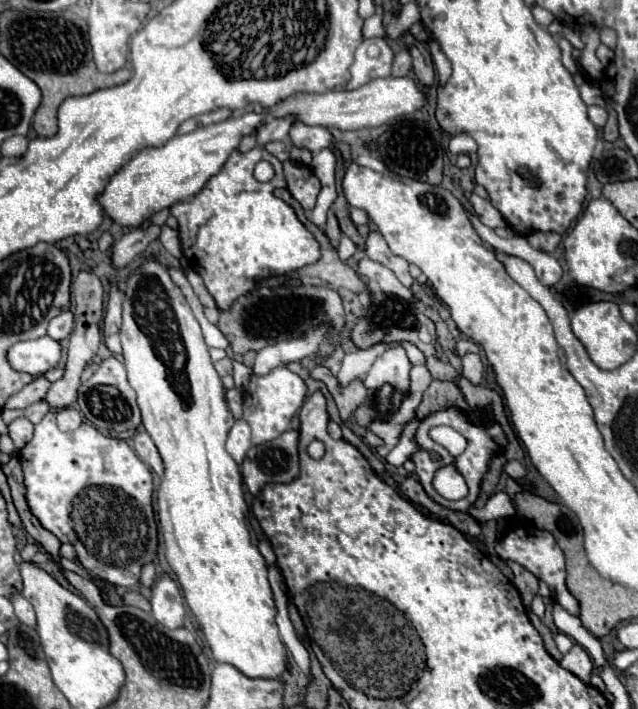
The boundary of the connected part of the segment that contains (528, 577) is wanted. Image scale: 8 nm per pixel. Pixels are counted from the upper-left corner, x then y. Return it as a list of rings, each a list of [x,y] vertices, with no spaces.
[[[508,561],[508,565],[510,565],[512,573],[514,573],[512,583],[514,583],[516,589],[518,589],[524,607],[530,609],[530,603],[532,603],[534,595],[538,593],[538,579],[536,579],[530,571],[526,571],[524,567],[520,567],[518,563],[514,563],[514,561]]]

